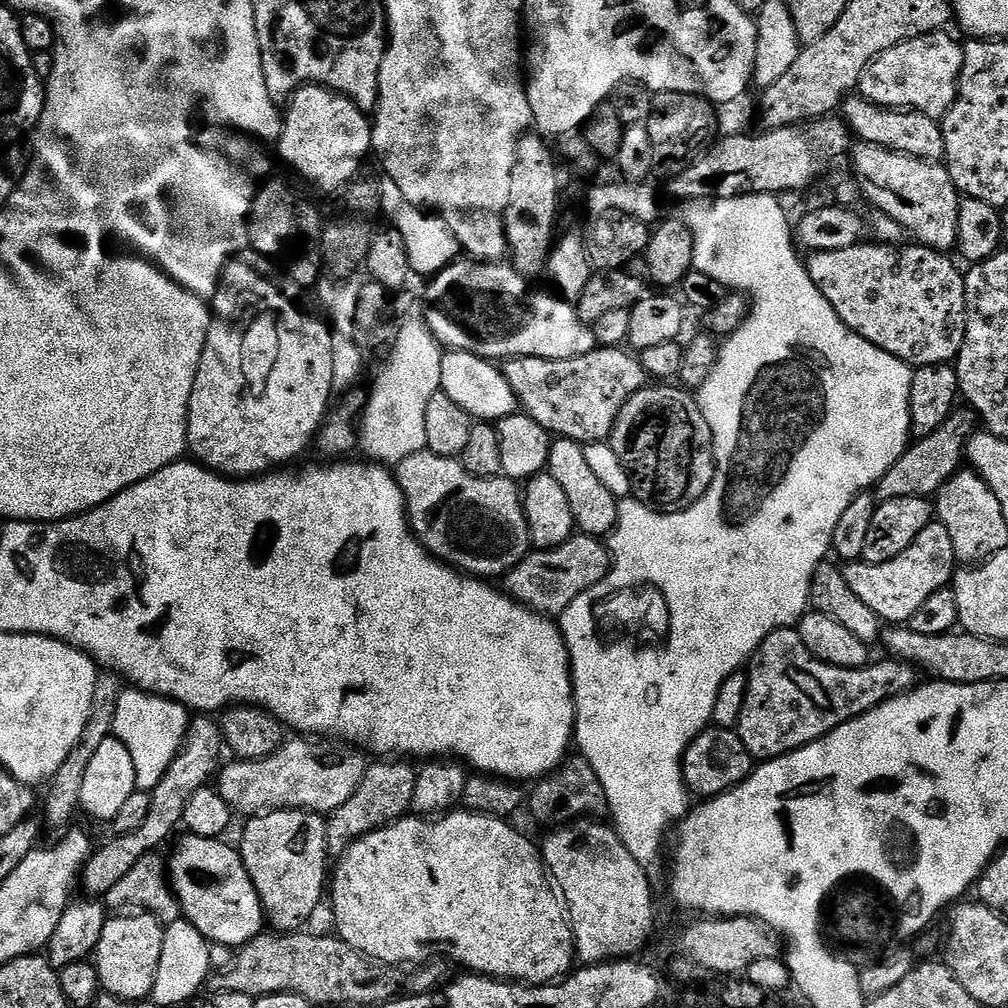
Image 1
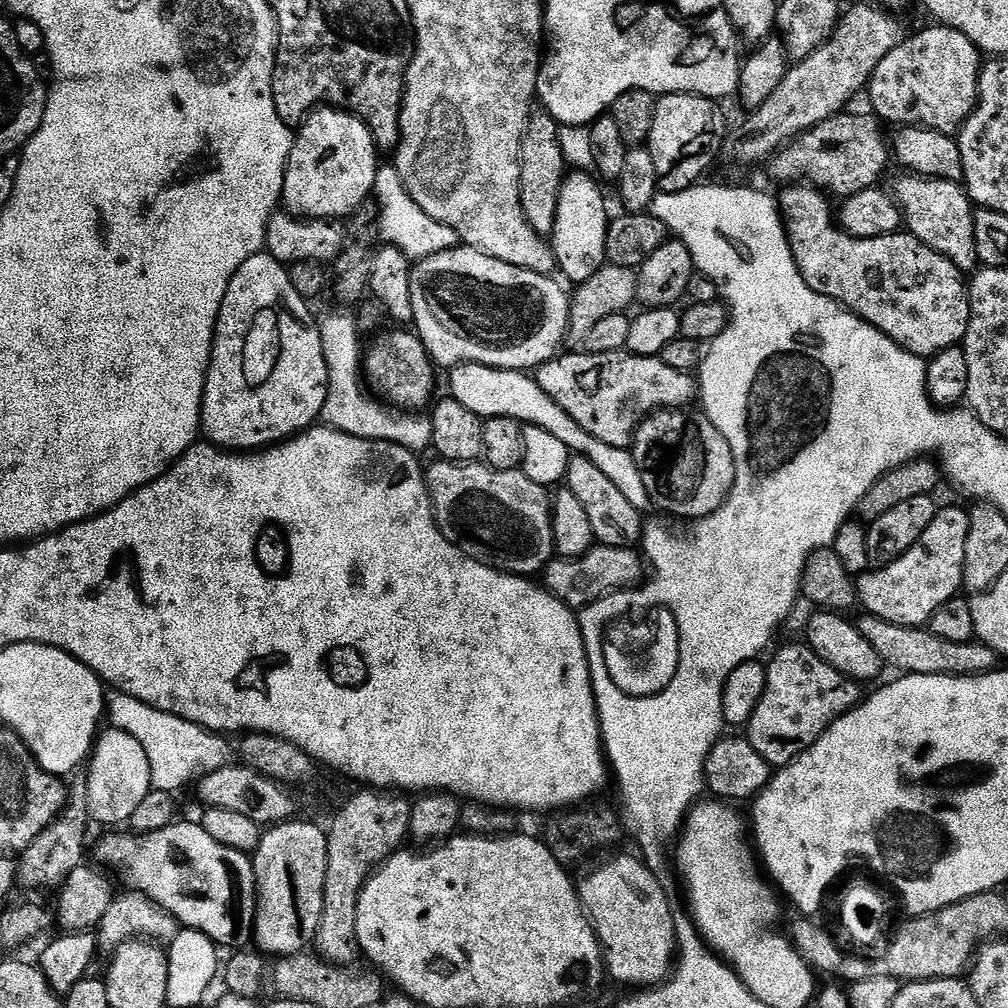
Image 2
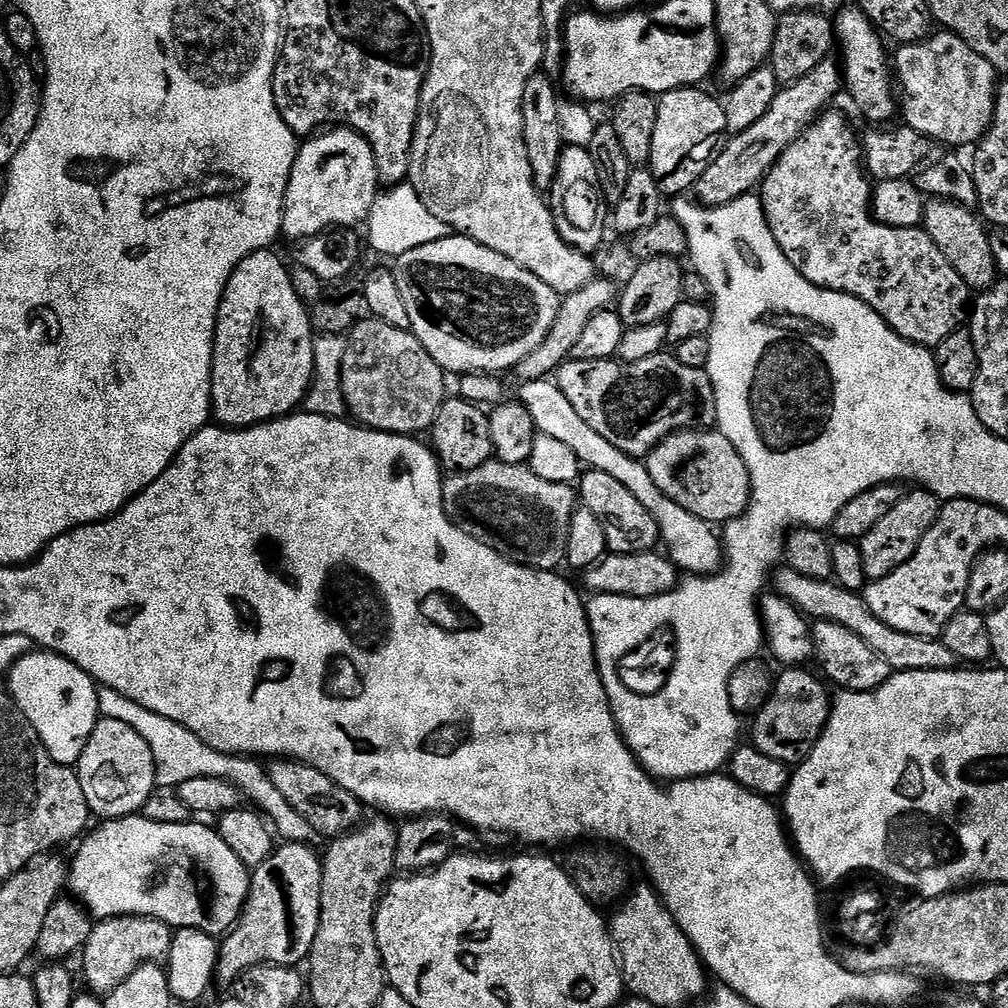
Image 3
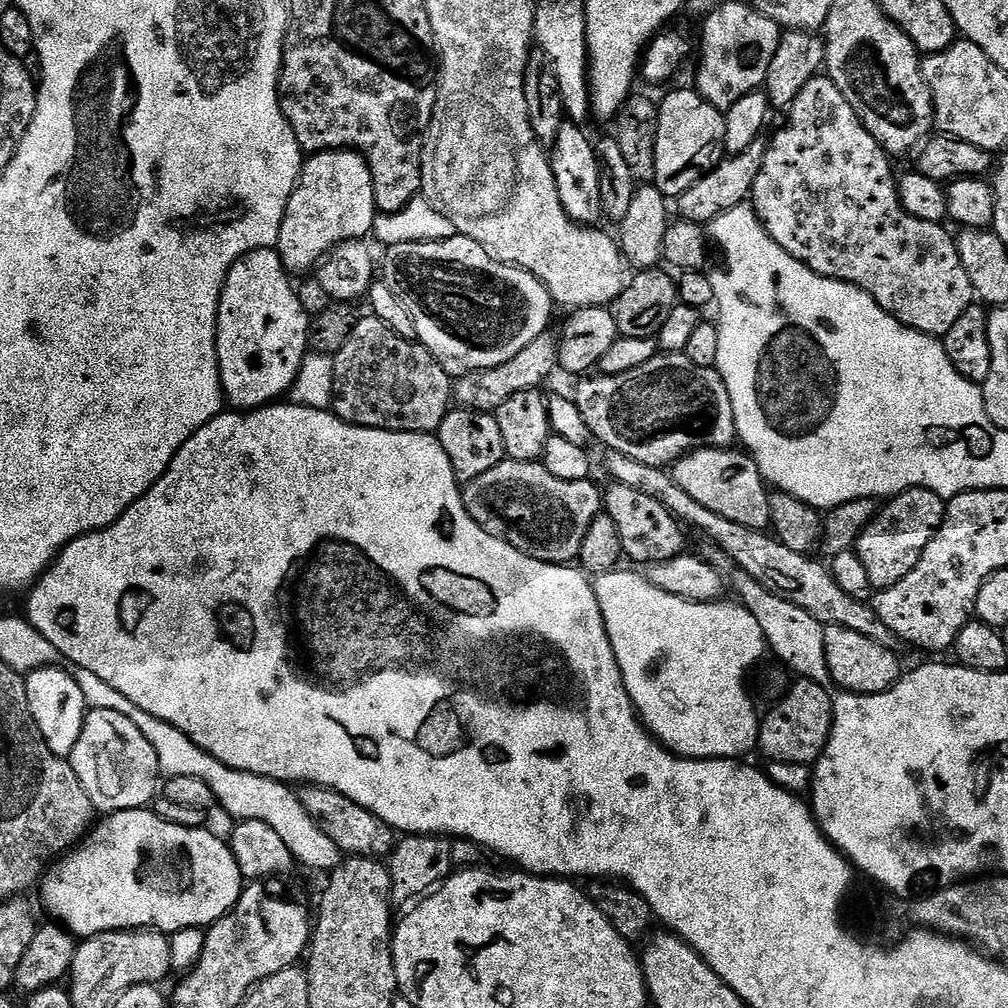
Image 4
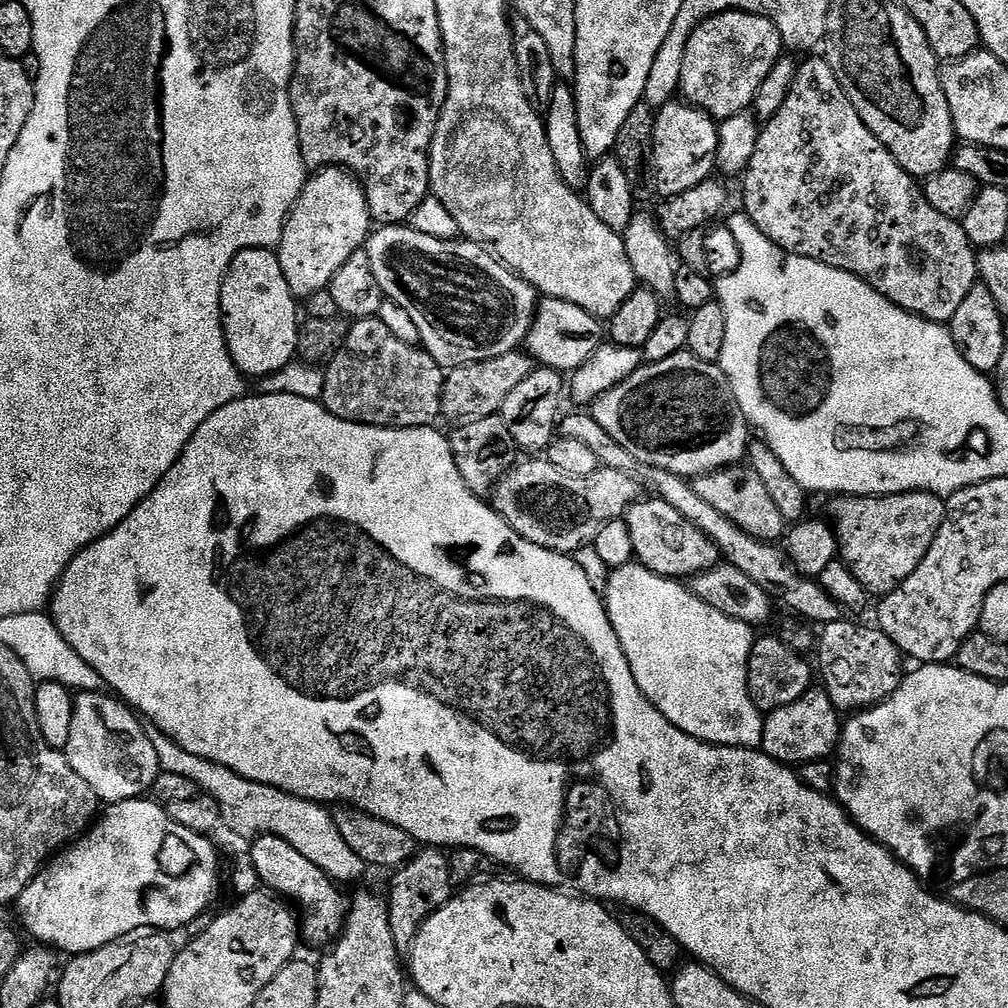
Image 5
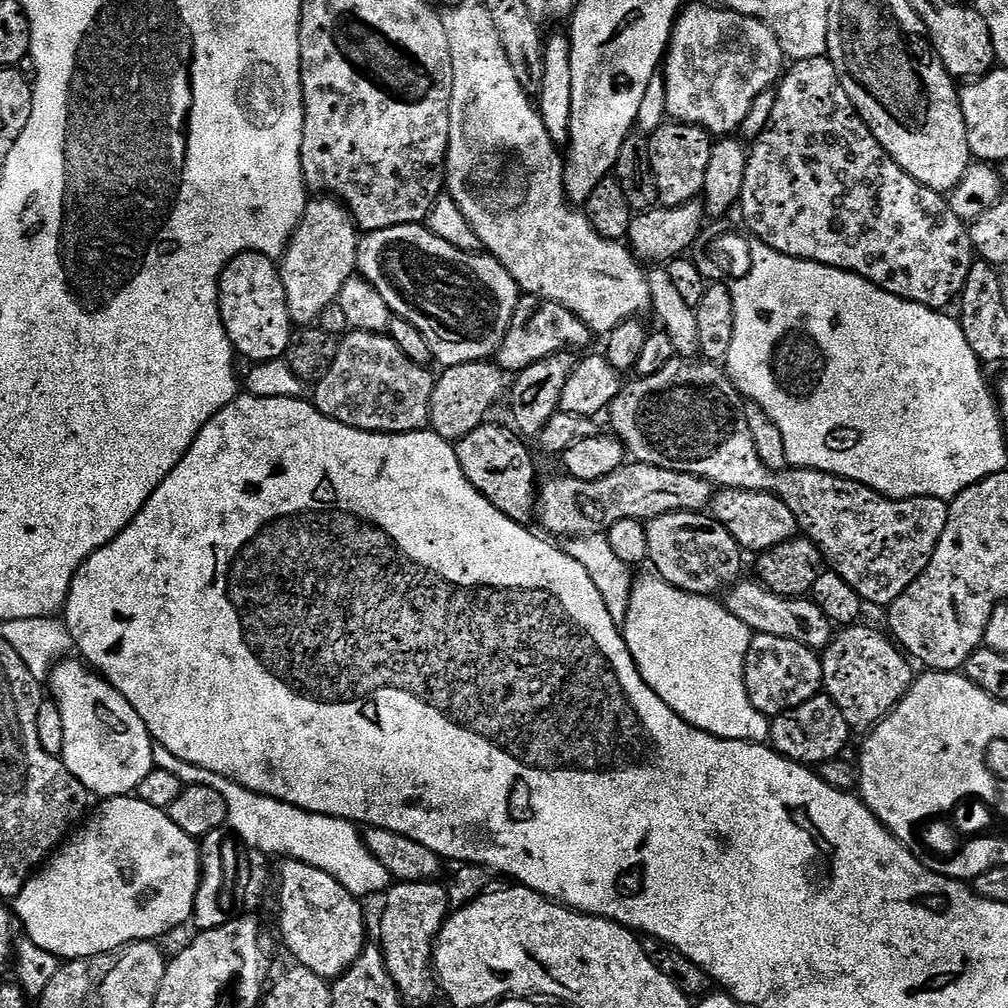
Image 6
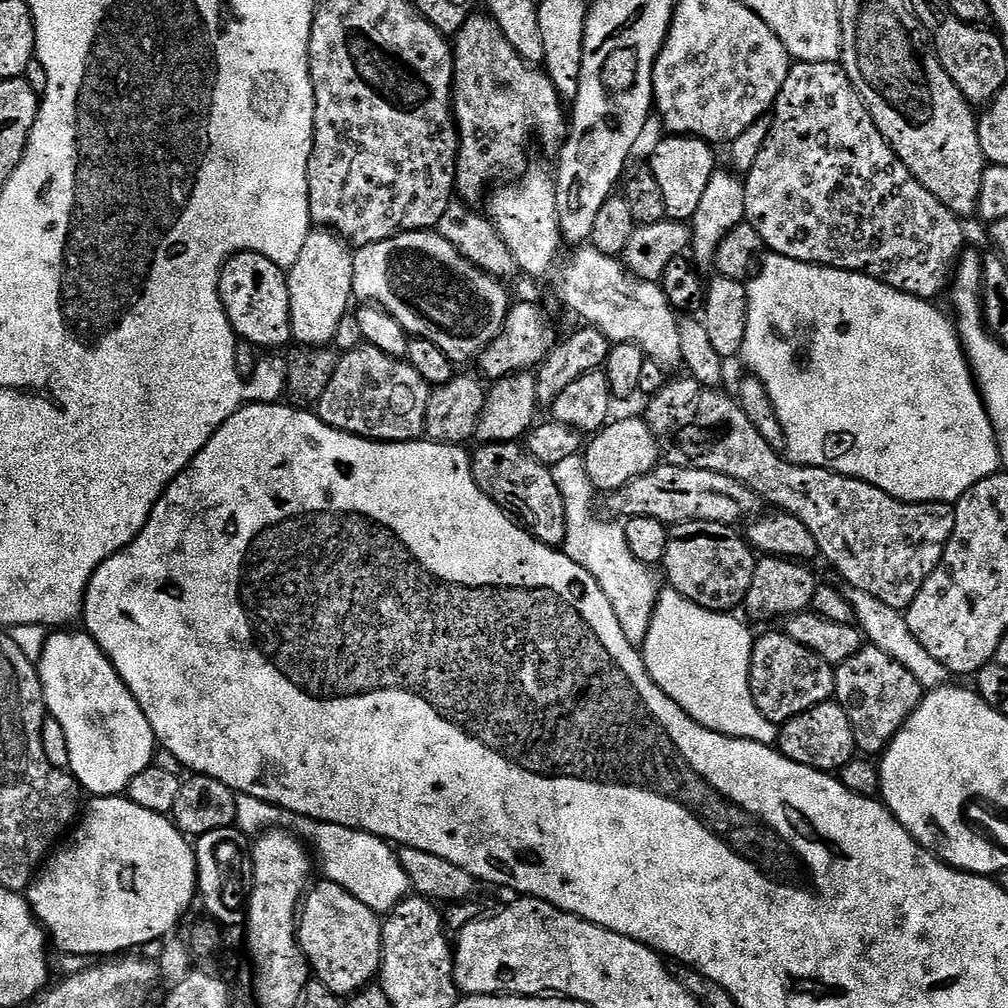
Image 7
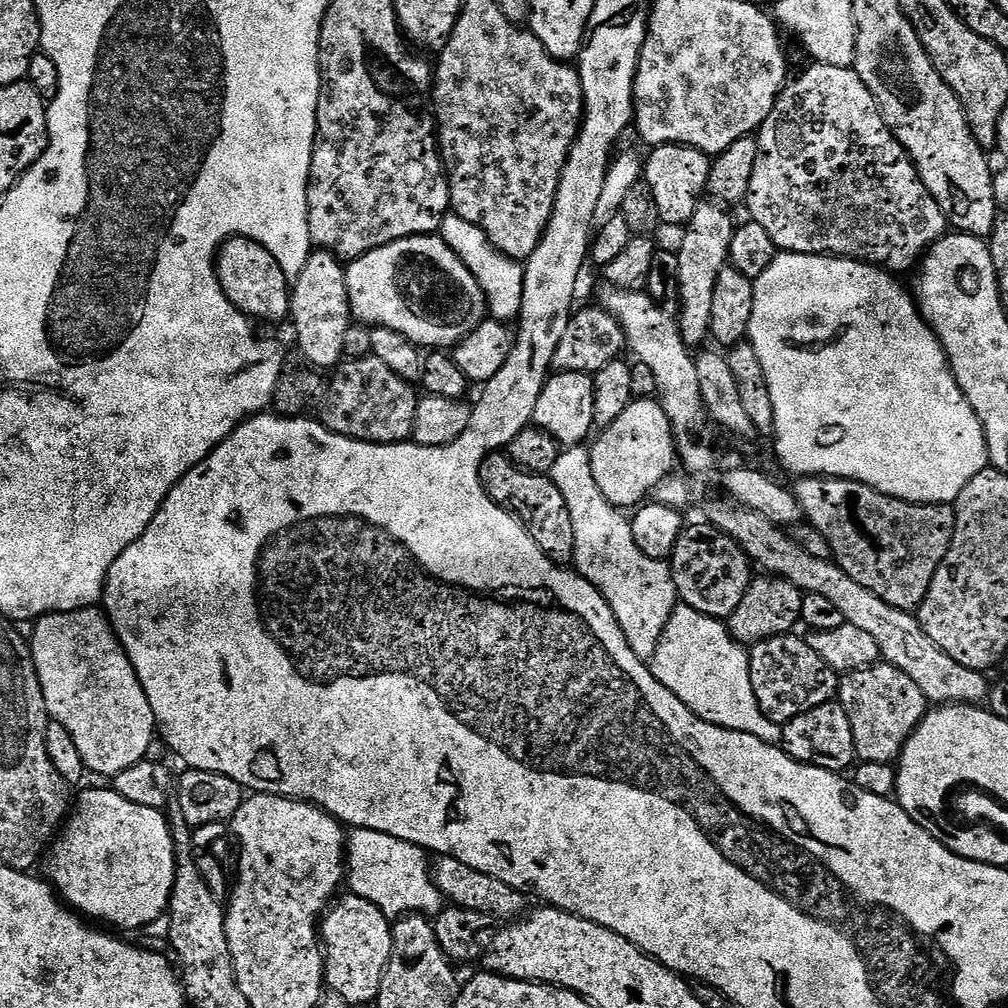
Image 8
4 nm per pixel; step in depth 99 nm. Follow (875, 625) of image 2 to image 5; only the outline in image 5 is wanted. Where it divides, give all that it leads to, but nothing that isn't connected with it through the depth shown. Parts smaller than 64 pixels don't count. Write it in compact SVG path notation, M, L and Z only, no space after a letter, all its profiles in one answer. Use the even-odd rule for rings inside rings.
M572 411L576 412L570 413L569 416L567 413L558 424L558 432L563 439L573 440L586 446L586 450L590 450L590 454L594 454L594 458L603 467L622 470L639 480L641 485L648 487L649 484L656 491L653 493L659 499L674 506L674 510L678 510L678 514L682 514L682 518L686 518L688 522L694 522L694 526L698 526L698 530L702 530L702 534L706 534L716 543L721 557L727 563L738 566L738 570L742 570L742 574L746 574L746 578L750 578L750 582L758 582L758 586L762 586L762 590L766 590L772 595L773 601L780 603L781 600L786 607L793 608L800 616L805 616L804 620L812 626L815 626L814 624L823 626L842 619L842 609L838 606L838 602L834 602L834 598L830 598L830 594L826 594L819 579L803 576L792 565L783 547L746 534L746 530L734 526L734 522L730 522L730 518L726 518L726 514L721 514L718 510L714 510L714 506L709 506L700 497L696 487L685 477L670 474L670 470L658 470L658 466L650 466L646 462L638 462L638 458L634 458L634 454L630 454L630 450L626 450L626 446L622 446L612 435L606 434L606 430L602 430L602 426L598 426L596 419L587 411Z

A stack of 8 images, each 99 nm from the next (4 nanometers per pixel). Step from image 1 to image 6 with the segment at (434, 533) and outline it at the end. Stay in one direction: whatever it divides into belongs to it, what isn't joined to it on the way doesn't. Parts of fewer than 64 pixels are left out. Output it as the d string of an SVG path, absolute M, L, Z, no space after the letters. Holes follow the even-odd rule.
M626 462L606 478L563 479L550 481L538 492L538 524L540 520L543 531L552 538L604 534L623 520L647 522L671 512L704 512L714 495L714 486L708 480L639 462Z

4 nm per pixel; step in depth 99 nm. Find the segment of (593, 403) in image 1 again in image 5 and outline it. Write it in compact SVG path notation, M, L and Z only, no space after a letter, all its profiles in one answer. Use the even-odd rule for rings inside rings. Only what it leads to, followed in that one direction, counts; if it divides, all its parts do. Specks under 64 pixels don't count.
M687 350L674 354L674 358L666 358L666 362L645 362L637 372L630 374L630 378L626 378L626 382L596 400L591 405L590 415L596 419L598 426L602 426L602 430L606 430L606 434L626 446L638 462L658 466L658 470L670 470L670 474L685 478L705 476L707 472L716 472L719 468L739 465L748 454L750 425L734 398L726 374L719 364L702 362L702 358Z

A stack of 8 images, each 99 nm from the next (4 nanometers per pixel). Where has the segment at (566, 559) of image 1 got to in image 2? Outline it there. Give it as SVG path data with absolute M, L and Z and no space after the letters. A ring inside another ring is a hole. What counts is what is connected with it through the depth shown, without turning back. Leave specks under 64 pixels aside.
M597 543L589 552L578 558L553 558L544 568L542 584L550 595L557 596L569 608L583 610L595 600L600 600L612 592L623 592L637 587L645 576L646 561L635 547L619 548Z

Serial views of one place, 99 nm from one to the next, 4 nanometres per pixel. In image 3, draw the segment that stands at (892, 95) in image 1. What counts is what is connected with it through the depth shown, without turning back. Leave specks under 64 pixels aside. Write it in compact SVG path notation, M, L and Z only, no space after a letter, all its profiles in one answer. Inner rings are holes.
M947 30L938 32L929 35L927 40L920 40L916 44L906 44L895 49L897 52L894 52L894 76L902 93L903 123L918 134L936 142L941 140L944 144L979 145L984 135L988 133L988 129L992 127L994 120L998 73L994 65L985 56L971 48L961 36L956 36Z

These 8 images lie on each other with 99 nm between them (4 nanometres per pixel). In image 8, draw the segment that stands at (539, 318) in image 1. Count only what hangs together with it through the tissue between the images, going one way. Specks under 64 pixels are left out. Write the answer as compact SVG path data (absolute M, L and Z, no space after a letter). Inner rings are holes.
M438 234L402 238L351 261L346 268L346 290L353 321L372 328L394 330L424 350L455 349L463 336L473 332L486 318L484 291L458 254L454 254Z

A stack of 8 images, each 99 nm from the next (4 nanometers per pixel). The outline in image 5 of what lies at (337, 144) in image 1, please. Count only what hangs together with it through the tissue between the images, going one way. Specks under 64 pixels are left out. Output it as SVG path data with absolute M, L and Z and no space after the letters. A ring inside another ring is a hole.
M325 168L313 176L316 177L305 183L298 202L289 212L278 245L282 274L286 274L286 282L297 298L325 291L334 274L346 266L346 260L367 245L374 228L364 185L351 171Z

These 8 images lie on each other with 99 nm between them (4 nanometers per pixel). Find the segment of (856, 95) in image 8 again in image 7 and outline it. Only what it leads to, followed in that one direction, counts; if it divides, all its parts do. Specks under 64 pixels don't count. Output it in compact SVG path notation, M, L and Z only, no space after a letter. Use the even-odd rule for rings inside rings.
M796 62L789 67L788 77L786 82L782 86L780 91L780 97L776 100L774 105L774 111L771 113L770 119L772 125L770 126L770 134L766 138L766 146L762 146L762 154L758 154L758 158L754 162L754 166L743 177L744 181L744 193L746 194L746 220L751 223L758 234L761 236L761 242L763 247L767 249L769 253L777 256L785 256L791 260L797 260L803 264L819 264L821 266L827 266L829 268L841 268L847 272L857 272L858 274L866 274L870 278L874 278L878 282L882 282L886 286L890 286L894 290L902 290L906 294L911 296L917 296L919 300L926 300L929 302L935 301L936 295L940 291L947 289L950 284L950 277L954 272L954 265L957 260L960 259L962 253L965 251L966 245L964 245L964 228L962 225L961 217L957 216L955 212L951 212L941 200L934 198L934 194L930 194L930 190L926 190L919 184L914 178L914 174L910 174L910 170L906 165L898 158L898 154L894 154L894 150L886 143L884 136L878 130L878 126L870 118L870 114L866 110L866 106L862 102L862 98L854 90L854 86L850 82L850 78L844 73L843 67L839 63L833 62L831 64L806 64L803 62Z

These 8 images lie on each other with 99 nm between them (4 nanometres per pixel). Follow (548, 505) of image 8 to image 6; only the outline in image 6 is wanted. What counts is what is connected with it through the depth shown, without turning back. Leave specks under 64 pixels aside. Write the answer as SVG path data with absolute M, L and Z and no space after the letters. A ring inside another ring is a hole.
M492 423L479 424L466 434L466 438L455 441L458 466L462 466L462 474L466 474L470 486L481 492L499 512L506 514L506 518L516 524L531 525L538 512L536 464L524 445L527 443L511 427Z

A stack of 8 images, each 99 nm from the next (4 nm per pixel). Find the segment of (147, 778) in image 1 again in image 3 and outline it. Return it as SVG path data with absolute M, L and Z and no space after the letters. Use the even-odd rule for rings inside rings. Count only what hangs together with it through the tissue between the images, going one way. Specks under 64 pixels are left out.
M101 687L99 694L101 717L105 720L126 722L126 726L130 726L130 730L142 734L142 742L146 742L146 746L150 746L150 754L154 754L156 763L156 782L161 789L175 790L178 785L187 782L189 778L229 780L235 788L240 789L247 799L249 796L257 804L253 805L267 817L275 835L281 841L290 844L311 845L312 839L317 839L318 833L310 826L310 822L306 822L306 818L302 818L302 814L298 814L298 810L294 810L294 806L290 806L290 802L286 802L286 798L282 798L281 792L274 787L274 782L270 782L268 769L259 759L251 756L232 756L229 752L214 750L210 746L206 746L206 742L202 742L202 738L198 738L198 734L190 734L190 730L186 730L186 726L178 726L178 722L170 722L170 718L162 718L158 714L138 706L138 702L130 702L130 698L118 694L118 690Z

